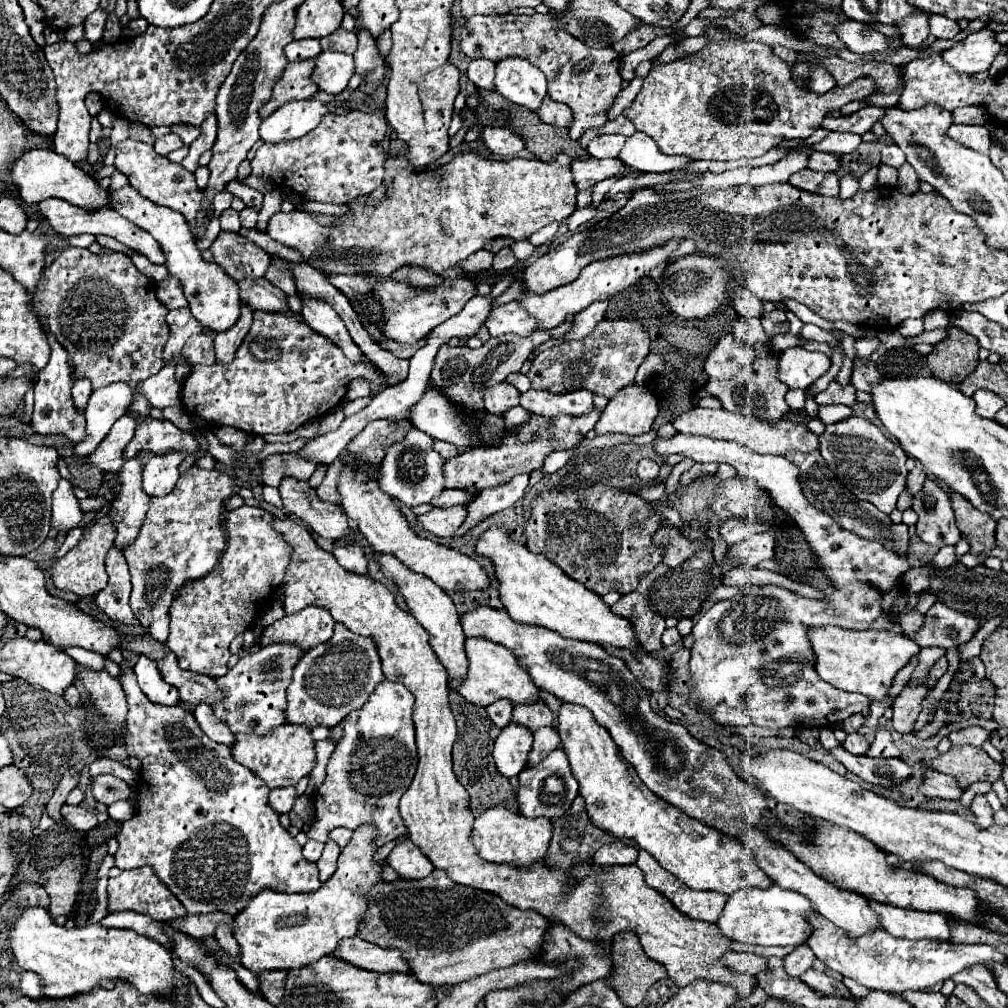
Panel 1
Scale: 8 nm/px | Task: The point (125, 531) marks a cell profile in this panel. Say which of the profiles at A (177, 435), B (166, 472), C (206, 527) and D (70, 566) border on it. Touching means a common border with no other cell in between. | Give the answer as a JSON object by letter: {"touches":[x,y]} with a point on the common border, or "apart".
{"A":{"touches":[132,457]},"B":{"touches":[141,480]},"C":{"touches":[141,524]},"D":{"touches":[113,527]}}

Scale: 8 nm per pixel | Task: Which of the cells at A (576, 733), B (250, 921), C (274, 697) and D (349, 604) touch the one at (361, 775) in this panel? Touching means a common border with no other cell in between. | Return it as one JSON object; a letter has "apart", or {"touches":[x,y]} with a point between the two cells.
{"A":"apart","B":{"touches":[374,827]},"C":"apart","D":{"touches":[415,744]}}

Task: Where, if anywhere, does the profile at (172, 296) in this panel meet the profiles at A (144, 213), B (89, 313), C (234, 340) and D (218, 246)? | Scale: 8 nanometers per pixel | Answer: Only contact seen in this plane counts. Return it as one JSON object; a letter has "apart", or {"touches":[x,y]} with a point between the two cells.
{"A":{"touches":[181,287]},"B":{"touches":[159,299]},"C":"apart","D":"apart"}

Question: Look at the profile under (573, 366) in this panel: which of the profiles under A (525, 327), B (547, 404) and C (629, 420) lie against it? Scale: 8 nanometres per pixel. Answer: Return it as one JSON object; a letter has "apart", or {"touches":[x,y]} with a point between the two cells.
{"A":"apart","B":{"touches":[563,392]},"C":{"touches":[621,388]}}

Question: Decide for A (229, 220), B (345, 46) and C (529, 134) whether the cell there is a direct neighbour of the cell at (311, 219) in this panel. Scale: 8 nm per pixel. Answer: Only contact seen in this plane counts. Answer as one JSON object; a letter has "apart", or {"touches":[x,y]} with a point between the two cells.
{"A":"apart","B":"apart","C":{"touches":[555,159]}}

